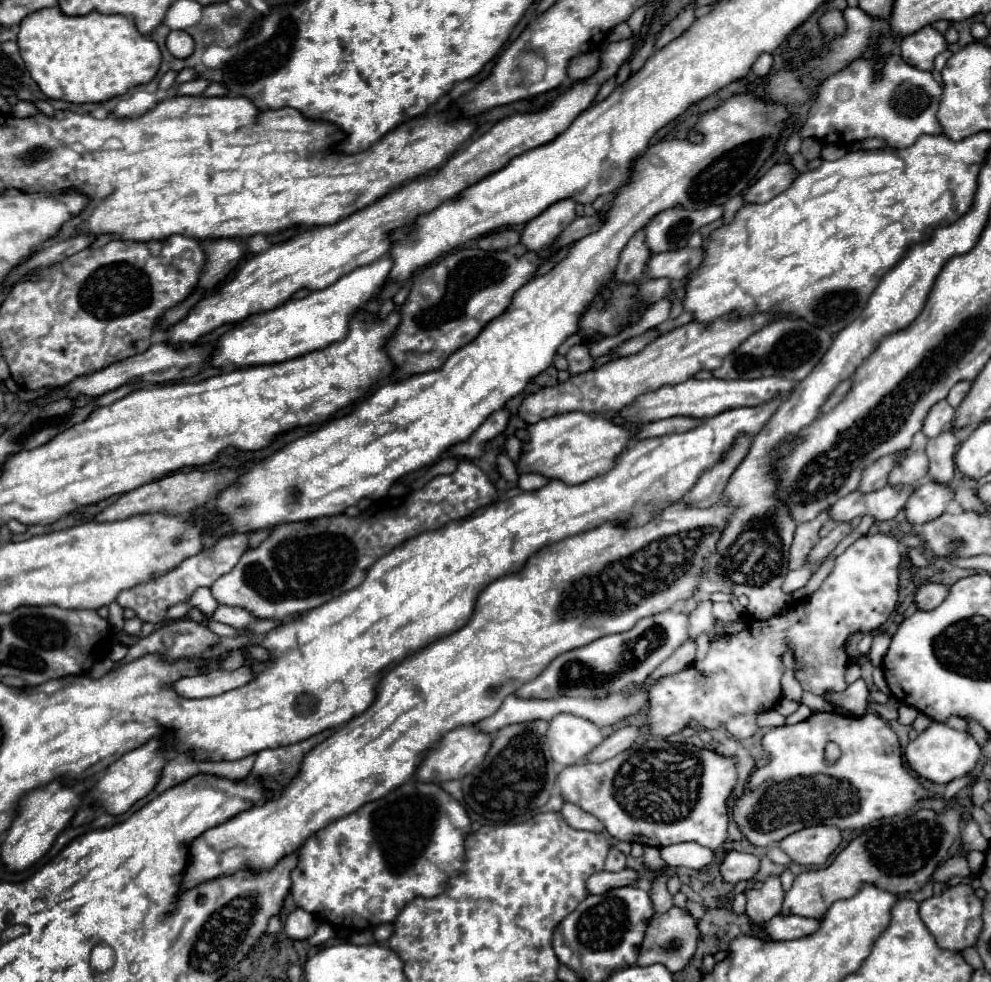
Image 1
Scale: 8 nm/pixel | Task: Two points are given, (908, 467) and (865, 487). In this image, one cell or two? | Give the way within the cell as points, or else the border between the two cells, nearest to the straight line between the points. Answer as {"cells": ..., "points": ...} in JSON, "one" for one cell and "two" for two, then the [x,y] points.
{"cells":"two","points":[[889,484],[889,476],[891,470],[894,469],[895,464],[899,462],[901,458],[907,457],[907,454],[910,454],[909,450]]}

